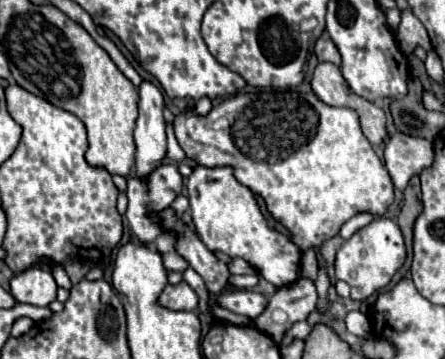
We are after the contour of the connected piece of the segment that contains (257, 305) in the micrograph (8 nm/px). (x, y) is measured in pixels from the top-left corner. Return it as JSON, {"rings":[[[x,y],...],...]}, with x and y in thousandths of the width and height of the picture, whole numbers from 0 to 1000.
{"rings":[[[533,808],[533,813],[515,813],[515,819],[492,819],[483,847],[497,858],[510,858],[524,875],[578,886],[591,869],[591,858],[600,852],[600,830],[591,830],[587,819],[578,819],[569,808]]]}

